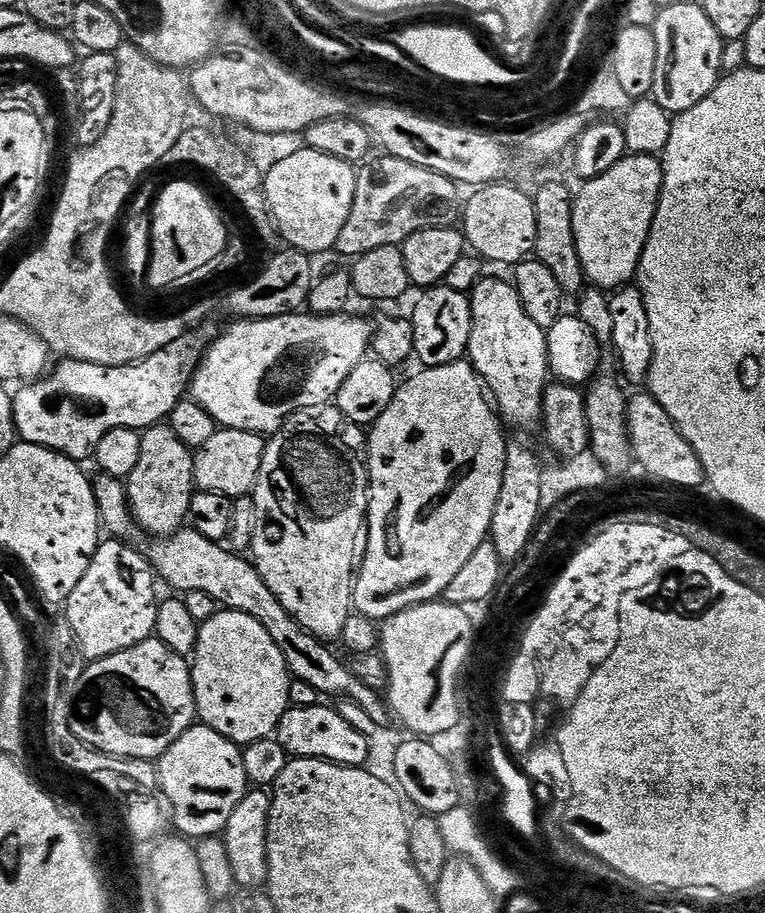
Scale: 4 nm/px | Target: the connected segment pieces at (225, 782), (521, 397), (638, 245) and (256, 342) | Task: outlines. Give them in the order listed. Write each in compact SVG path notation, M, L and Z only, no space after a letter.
M197 722L158 761L159 791L172 803L172 824L184 838L220 836L238 802L250 791L241 745Z
M482 278L476 283L475 288L472 289L470 299L472 302L472 329L470 330L470 342L468 343L468 350L466 353L467 359L475 366L477 374L480 376L485 389L490 393L491 399L494 401L495 407L498 409L499 415L502 417L505 425L511 426L511 424L513 424L516 430L528 430L524 428L530 427L531 424L539 425L544 411L544 390L550 383L548 337L545 329L540 328L538 322L531 320L530 314L526 314L526 310L522 306L522 298L518 298L518 290L516 289L515 283L508 281L507 284L504 280L488 280L488 278Z
M626 154L606 174L587 181L581 192L574 196L574 242L578 246L578 258L582 262L587 283L605 290L619 290L631 285L642 258L642 250L654 222L660 191L664 185L664 165L654 156L633 156Z
M293 314L275 316L265 320L237 319L224 333L217 335L208 345L204 359L192 375L191 399L197 400L214 418L220 428L233 428L261 434L279 432L284 421L296 412L307 408L323 408L335 401L338 390L350 370L358 366L369 355L374 331L360 316L313 316Z

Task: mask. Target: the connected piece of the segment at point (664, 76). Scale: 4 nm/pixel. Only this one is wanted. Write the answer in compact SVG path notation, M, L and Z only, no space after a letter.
M678 2L661 8L651 30L654 42L658 42L658 66L654 66L651 99L669 114L679 114L698 106L698 102L711 94L722 79L720 63L726 48L726 42L718 30L714 30L714 22L706 18L703 3Z

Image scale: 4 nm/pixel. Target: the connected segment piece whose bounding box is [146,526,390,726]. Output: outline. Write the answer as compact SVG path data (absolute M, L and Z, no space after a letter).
M191 526L175 532L173 536L153 539L151 543L152 545L146 548L148 562L153 573L163 583L165 580L170 587L177 588L177 593L180 594L202 591L225 609L250 614L250 618L266 626L266 634L270 634L270 638L274 638L274 642L282 650L289 673L296 680L306 682L306 686L310 686L321 697L336 696L335 698L347 698L358 702L358 706L362 706L362 710L366 710L366 714L374 718L377 726L384 726L384 723L390 720L390 709L382 699L381 693L370 690L370 686L362 686L362 682L354 678L351 667L345 661L343 664L328 649L331 647L325 641L307 632L289 614L286 606L282 606L282 602L278 602L278 598L270 594L270 586L262 582L262 574L258 574L251 559L243 560L243 555L232 550L227 552L223 543L198 534Z

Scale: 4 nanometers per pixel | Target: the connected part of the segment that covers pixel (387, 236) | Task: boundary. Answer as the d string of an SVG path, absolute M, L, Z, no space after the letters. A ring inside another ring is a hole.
M380 154L377 160L369 159L359 165L356 173L354 206L350 210L350 218L346 218L346 226L342 226L342 234L338 234L335 251L355 258L370 250L378 250L378 246L402 246L406 238L410 238L410 234L418 234L418 230L451 228L462 216L462 196L460 200L459 190L457 181L434 170L426 170L426 166L414 166L414 162L402 162L402 158L387 154Z

